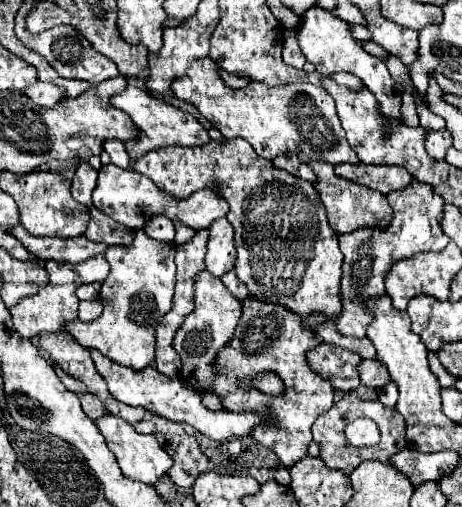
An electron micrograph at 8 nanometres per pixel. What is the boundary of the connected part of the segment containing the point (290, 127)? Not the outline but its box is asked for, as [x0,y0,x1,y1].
[170,57,340,165]

